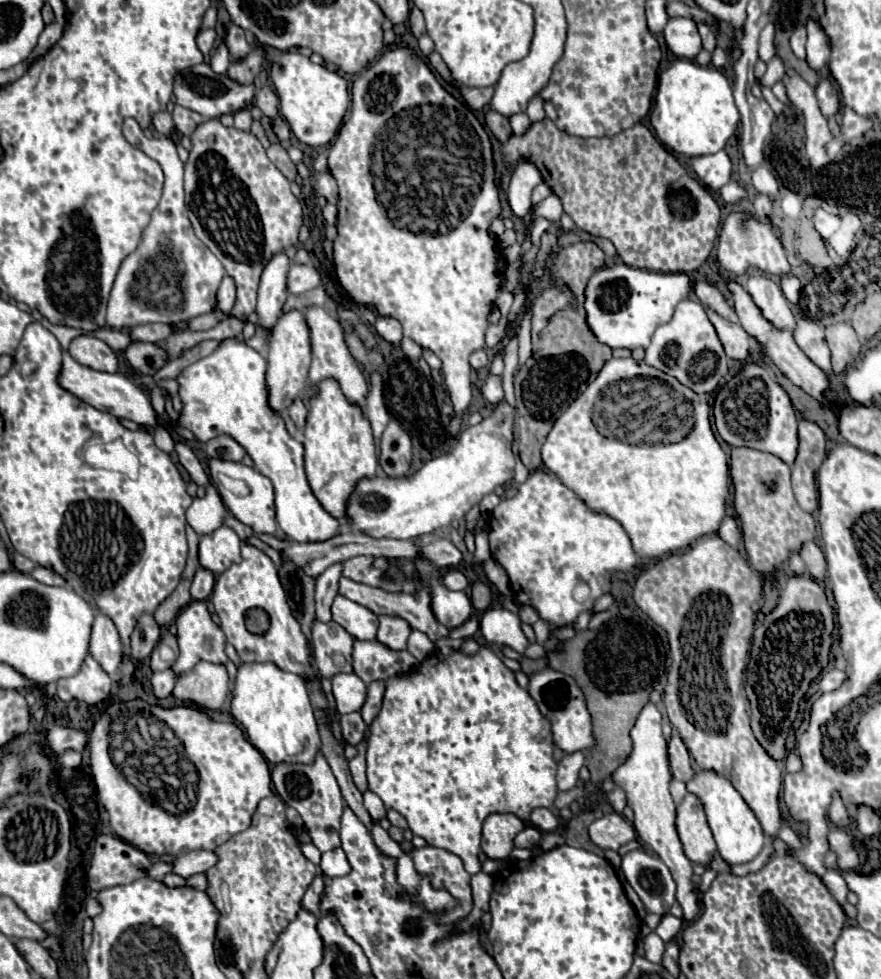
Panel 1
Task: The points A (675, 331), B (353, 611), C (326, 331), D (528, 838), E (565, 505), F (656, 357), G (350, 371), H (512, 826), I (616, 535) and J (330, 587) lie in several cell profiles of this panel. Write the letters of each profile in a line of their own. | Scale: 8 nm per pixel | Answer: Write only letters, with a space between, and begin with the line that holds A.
A F
B
C G
D
E I
H
J

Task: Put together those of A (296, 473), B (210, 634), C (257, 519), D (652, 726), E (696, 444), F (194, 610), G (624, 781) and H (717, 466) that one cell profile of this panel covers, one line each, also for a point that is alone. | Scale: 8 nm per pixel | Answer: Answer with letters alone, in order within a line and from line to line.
A
B F
C
D G
E H

